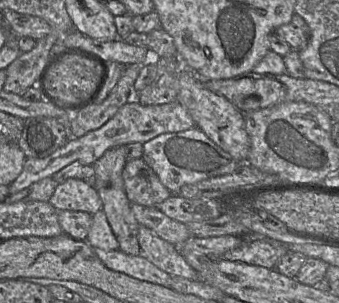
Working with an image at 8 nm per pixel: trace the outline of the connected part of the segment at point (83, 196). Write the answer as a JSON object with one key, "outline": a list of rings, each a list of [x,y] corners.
{"outline":[[[75,178],[59,183],[49,202],[57,211],[82,211],[91,215],[103,208],[98,191],[91,184]]]}

